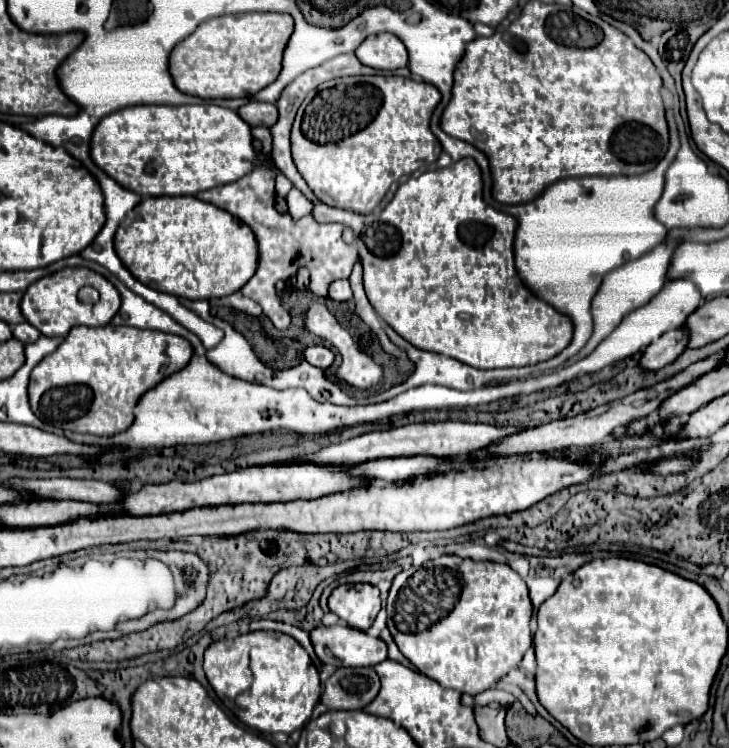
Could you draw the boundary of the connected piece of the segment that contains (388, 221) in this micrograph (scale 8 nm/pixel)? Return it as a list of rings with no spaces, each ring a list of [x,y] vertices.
[[[461,159],[445,169],[409,179],[399,185],[395,197],[379,215],[359,215],[317,203],[313,217],[319,223],[335,221],[353,229],[369,303],[403,339],[419,349],[455,357],[475,369],[499,369],[547,361],[573,339],[571,319],[529,291],[517,275],[513,259],[517,219],[483,201],[483,181],[475,159]]]

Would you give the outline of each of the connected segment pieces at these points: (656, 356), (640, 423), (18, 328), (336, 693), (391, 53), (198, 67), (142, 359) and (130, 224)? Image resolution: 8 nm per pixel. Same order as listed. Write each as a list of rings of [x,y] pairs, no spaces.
[[[683,327],[669,331],[665,335],[661,335],[659,339],[655,339],[641,355],[639,359],[639,367],[643,371],[657,371],[661,367],[665,367],[667,363],[671,363],[675,357],[679,357],[685,351],[687,345],[687,333]]]
[[[633,419],[633,421],[627,425],[625,435],[629,435],[629,437],[637,437],[637,435],[647,433],[649,429],[651,429],[651,425],[647,423],[647,419]]]
[[[19,323],[19,325],[15,325],[15,327],[13,327],[13,335],[15,335],[15,339],[19,339],[21,343],[35,343],[35,341],[41,337],[41,333],[39,333],[33,325],[29,325],[29,323]]]
[[[339,667],[323,687],[321,703],[329,709],[363,709],[379,693],[379,675],[373,667]]]
[[[377,33],[367,37],[359,45],[357,57],[361,63],[373,69],[387,69],[387,71],[407,67],[409,63],[409,53],[403,41],[397,39],[397,35],[393,33]]]
[[[241,13],[201,23],[169,57],[175,87],[197,97],[253,97],[281,73],[283,51],[295,31],[289,13]]]
[[[77,325],[57,351],[47,355],[31,371],[31,409],[53,427],[111,437],[131,427],[139,397],[169,375],[181,371],[191,357],[191,343],[179,335],[135,327]]]
[[[145,197],[115,233],[115,251],[123,265],[147,287],[185,299],[215,299],[239,291],[257,271],[259,249],[251,227],[235,215],[195,197]]]

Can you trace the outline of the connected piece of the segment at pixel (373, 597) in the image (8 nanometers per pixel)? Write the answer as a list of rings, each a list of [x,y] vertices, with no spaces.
[[[345,583],[329,595],[329,609],[347,625],[367,631],[381,611],[379,589],[369,583]]]

